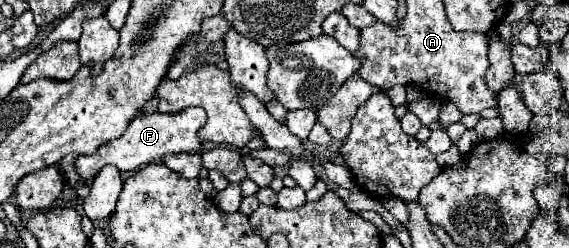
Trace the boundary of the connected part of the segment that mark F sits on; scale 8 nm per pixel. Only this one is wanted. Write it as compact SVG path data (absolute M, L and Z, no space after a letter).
M200 106L196 108L188 108L176 114L142 114L138 118L134 118L128 126L128 130L118 138L118 140L110 140L106 144L102 144L96 154L90 156L80 156L76 160L76 170L84 180L92 180L102 166L112 164L116 166L120 172L134 172L140 166L158 162L164 154L174 154L174 152L200 152L202 150L202 140L198 136L200 128L206 122L206 112L200 110Z

